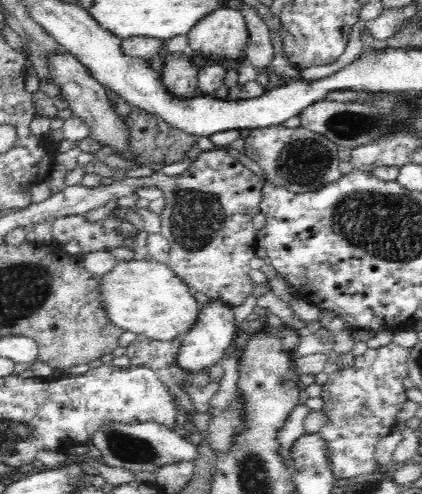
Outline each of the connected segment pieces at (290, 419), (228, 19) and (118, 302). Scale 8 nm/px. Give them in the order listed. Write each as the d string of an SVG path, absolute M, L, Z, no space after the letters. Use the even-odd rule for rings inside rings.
M298 404L286 417L284 424L277 430L276 442L279 446L278 455L284 459L284 465L292 474L294 472L294 462L292 459L292 446L294 442L303 435L303 420L310 412L306 404Z
M222 5L207 12L187 32L194 54L215 61L236 60L244 56L248 29L235 5Z
M116 260L112 270L101 274L99 280L100 309L104 311L106 319L120 328L122 332L134 332L137 335L147 336L154 340L172 340L182 336L192 328L196 322L196 316L200 312L200 306L195 299L192 289L182 282L175 272L170 270L167 264L146 260Z

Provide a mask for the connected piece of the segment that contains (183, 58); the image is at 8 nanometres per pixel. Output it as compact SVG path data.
M168 52L164 56L161 79L164 87L179 97L197 96L197 72L199 67L184 52Z

